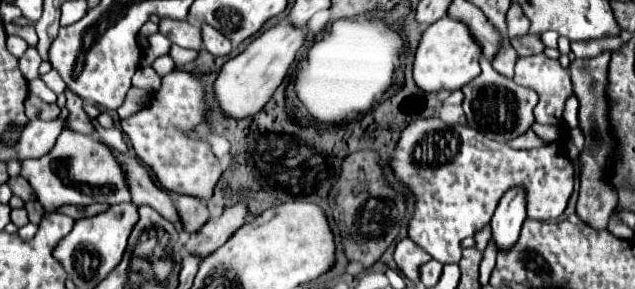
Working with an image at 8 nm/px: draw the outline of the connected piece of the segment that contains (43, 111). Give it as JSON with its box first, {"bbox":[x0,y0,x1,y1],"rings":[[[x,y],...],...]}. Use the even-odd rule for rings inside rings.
{"bbox":[26,95,60,119],"rings":[[[28,95],[28,99],[26,99],[26,115],[28,115],[28,119],[56,119],[58,115],[60,115],[60,109],[58,109],[58,105],[54,103],[54,105],[48,105],[48,103],[44,103],[44,101],[40,101],[36,95]]]}

